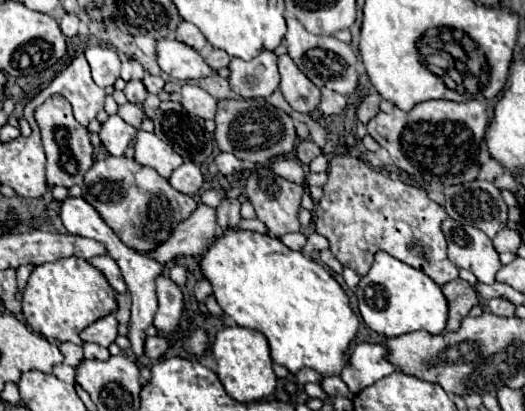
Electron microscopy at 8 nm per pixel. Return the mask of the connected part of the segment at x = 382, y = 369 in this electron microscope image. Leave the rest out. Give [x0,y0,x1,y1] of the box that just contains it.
[341,342,395,394]

